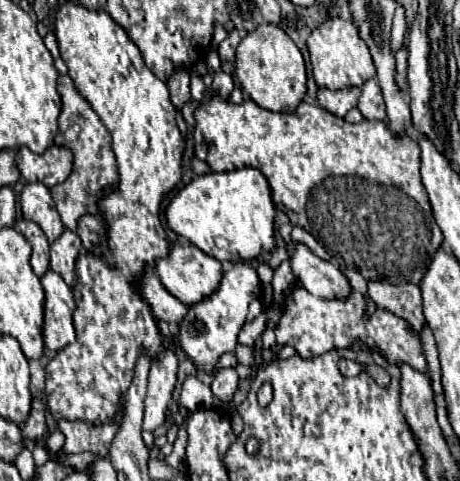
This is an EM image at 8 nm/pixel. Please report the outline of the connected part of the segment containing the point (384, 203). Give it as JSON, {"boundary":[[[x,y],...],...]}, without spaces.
{"boundary":[[[215,96],[197,106],[193,118],[195,156],[199,160],[207,162],[215,172],[247,166],[261,170],[271,186],[275,206],[279,206],[295,226],[307,232],[311,228],[311,236],[333,256],[341,258],[343,266],[359,270],[365,280],[383,280],[391,284],[421,282],[427,262],[441,246],[443,236],[435,220],[431,224],[433,212],[419,176],[419,148],[415,148],[415,142],[409,136],[393,136],[385,122],[363,120],[359,124],[349,124],[343,118],[331,116],[317,104],[305,102],[301,102],[291,114],[277,114],[259,108],[249,98],[241,104],[231,104]]]}

